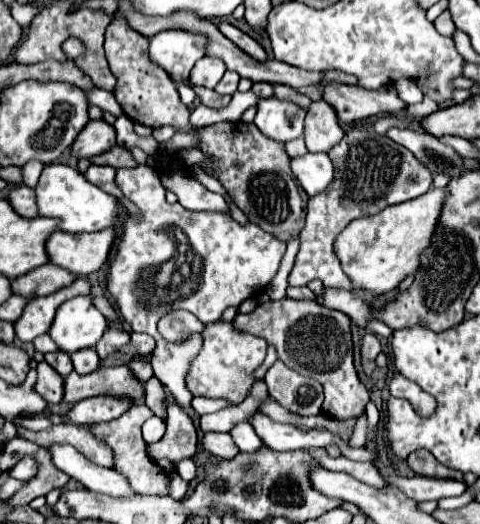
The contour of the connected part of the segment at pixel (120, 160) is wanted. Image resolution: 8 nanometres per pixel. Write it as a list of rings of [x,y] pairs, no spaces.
[[[118,145],[112,147],[110,151],[102,153],[102,155],[90,157],[90,161],[92,161],[94,165],[110,165],[110,167],[114,167],[114,169],[120,169],[120,167],[136,167],[136,161],[134,161],[134,157],[130,155],[130,151],[124,149],[124,147],[118,147]]]

